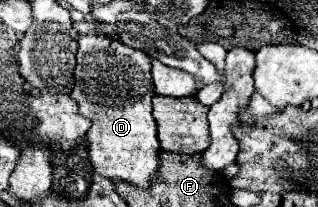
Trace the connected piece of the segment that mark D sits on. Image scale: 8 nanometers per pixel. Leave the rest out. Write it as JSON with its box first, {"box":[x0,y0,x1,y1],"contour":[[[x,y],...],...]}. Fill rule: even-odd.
{"box":[70,35,160,189],"contour":[[[80,35],[78,45],[78,65],[74,69],[74,89],[70,97],[78,103],[78,111],[92,121],[92,131],[86,137],[90,163],[96,173],[110,181],[118,179],[128,185],[148,189],[160,167],[160,143],[156,137],[156,121],[152,117],[154,85],[150,75],[150,57],[120,41],[98,35]]]}

